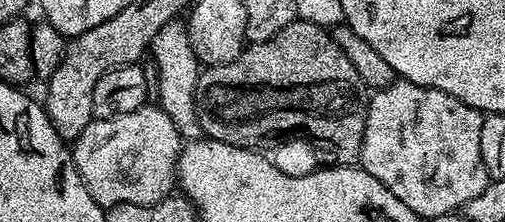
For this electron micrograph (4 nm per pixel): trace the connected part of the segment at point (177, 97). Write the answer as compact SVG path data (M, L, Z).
M179 19L171 20L154 38L150 49L150 57L156 63L154 74L154 96L157 96L158 107L167 114L170 122L180 132L185 141L201 139L200 119L196 113L196 87L202 71L200 59L194 54L194 46L190 46L190 34L187 23Z

